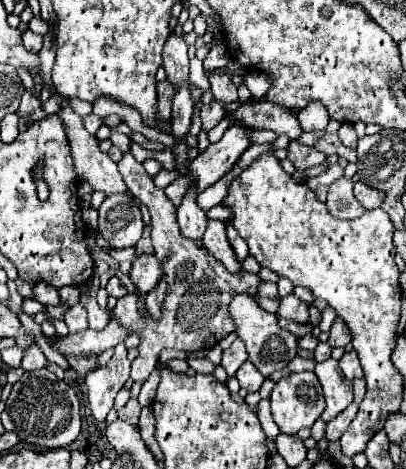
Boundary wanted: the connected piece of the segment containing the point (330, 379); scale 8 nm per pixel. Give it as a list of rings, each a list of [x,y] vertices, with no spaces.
[[[335,358],[317,362],[315,374],[323,386],[323,396],[327,404],[321,418],[329,422],[353,402],[353,386],[349,380],[345,380],[345,376],[341,376],[341,368]]]

